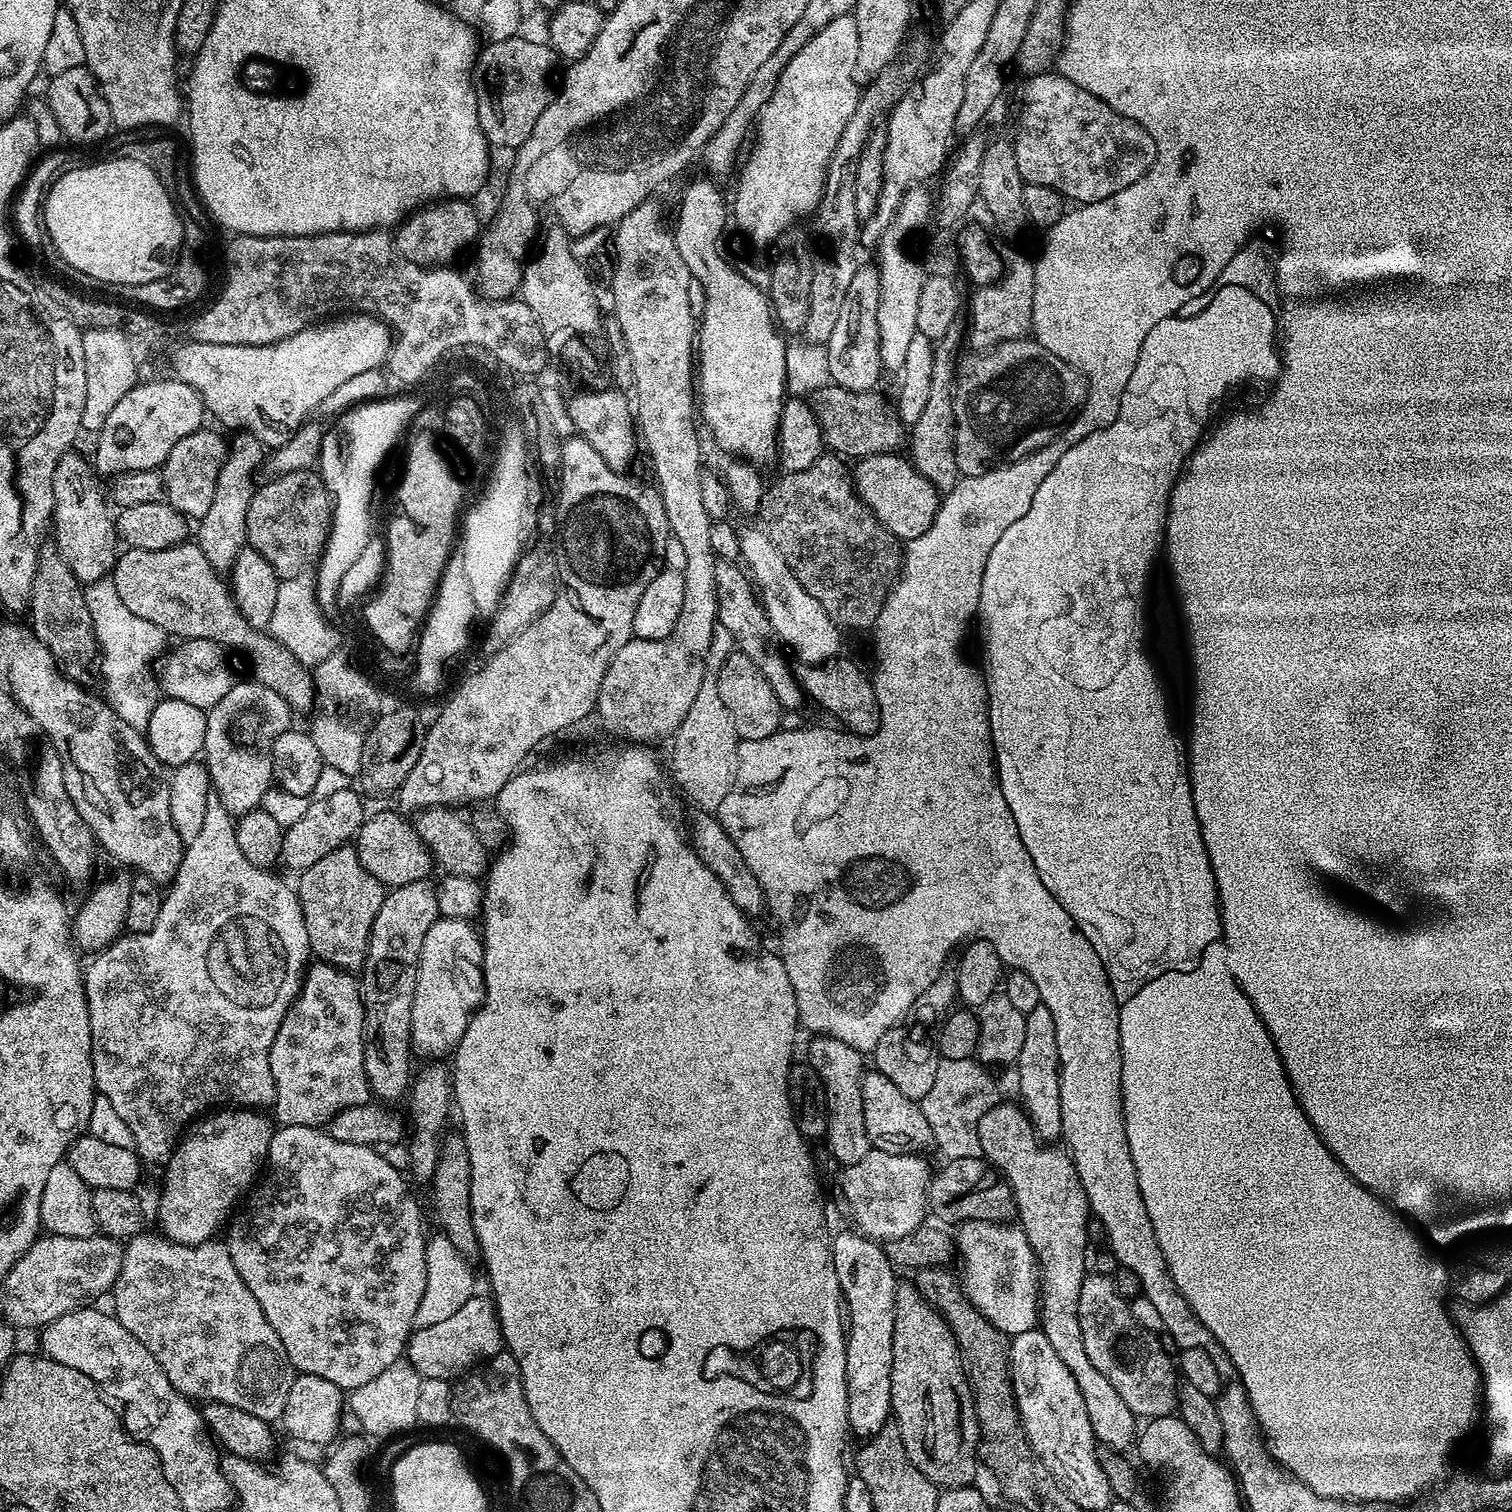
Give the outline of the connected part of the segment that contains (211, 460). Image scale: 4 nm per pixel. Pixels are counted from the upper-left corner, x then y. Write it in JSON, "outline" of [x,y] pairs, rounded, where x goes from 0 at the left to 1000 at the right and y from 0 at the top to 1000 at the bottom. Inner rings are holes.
{"outline":[[[138,282],[133,282],[128,287],[123,287],[123,290],[115,292],[115,298],[112,298],[107,308],[108,331],[123,343],[135,341],[136,337],[139,337],[139,332],[142,332],[142,321],[144,319],[144,311],[149,301],[149,291],[144,286],[140,286]]]}

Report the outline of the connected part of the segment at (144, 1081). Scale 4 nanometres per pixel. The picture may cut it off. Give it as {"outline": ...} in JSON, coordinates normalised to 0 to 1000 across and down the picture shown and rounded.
{"outline":[[[138,528],[136,541],[134,541],[134,550],[128,554],[128,557],[123,559],[116,579],[108,591],[108,596],[107,602],[104,602],[104,610],[102,610],[99,616],[85,616],[80,618],[79,621],[71,625],[69,629],[62,632],[61,638],[55,641],[56,657],[58,661],[61,682],[61,704],[63,721],[65,724],[73,726],[81,742],[86,745],[89,761],[96,771],[110,771],[122,744],[144,731],[175,734],[177,733],[177,730],[177,732],[182,731],[183,719],[179,710],[179,692],[181,689],[181,684],[184,684],[184,679],[187,679],[187,673],[190,670],[190,666],[196,662],[196,659],[201,651],[201,644],[205,637],[205,628],[196,588],[194,585],[192,587],[189,583],[185,582],[181,577],[182,576],[177,574],[168,573],[168,570],[163,570],[163,565],[157,562],[155,541],[145,529]]]}

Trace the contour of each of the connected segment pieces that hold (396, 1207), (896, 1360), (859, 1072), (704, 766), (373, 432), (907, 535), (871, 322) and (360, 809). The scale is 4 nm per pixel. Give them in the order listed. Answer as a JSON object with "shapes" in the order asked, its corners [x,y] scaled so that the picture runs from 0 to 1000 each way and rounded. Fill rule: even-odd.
{"shapes":[[[[189,743],[181,748],[174,778],[166,786],[163,792],[164,797],[153,805],[149,812],[149,815],[151,815],[149,825],[155,835],[155,840],[160,843],[160,848],[165,851],[165,856],[171,858],[171,864],[173,864],[173,869],[176,869],[176,874],[179,874],[179,877],[181,877],[181,882],[187,885],[187,893],[189,893],[189,898],[196,908],[216,911],[227,919],[242,917],[242,914],[250,911],[253,906],[258,906],[258,903],[261,903],[268,896],[271,884],[274,880],[274,869],[276,867],[279,856],[282,853],[280,807],[278,805],[277,795],[272,792],[272,788],[270,786],[271,781],[268,776],[258,771],[258,769],[255,769],[255,766],[248,759],[234,755],[224,755],[211,745],[206,746],[199,743]]],[[[593,849],[591,852],[590,872],[590,905],[589,922],[590,933],[595,934],[595,953],[603,966],[608,968],[608,973],[620,983],[640,983],[647,971],[648,942],[646,940],[646,927],[643,925],[643,916],[640,915],[635,898],[635,890],[627,879],[624,870],[611,859],[605,849]]],[[[540,685],[534,690],[534,703],[540,709],[542,718],[545,719],[545,731],[548,747],[546,757],[550,761],[556,771],[563,771],[570,769],[575,761],[573,742],[571,741],[571,724],[569,722],[569,714],[573,709],[569,696],[565,696],[558,689],[548,685]]],[[[474,411],[470,417],[469,429],[465,439],[464,452],[451,479],[443,488],[443,507],[445,518],[460,532],[462,536],[476,536],[478,528],[484,522],[487,514],[489,487],[483,478],[478,460],[475,458],[475,446],[480,435],[486,431],[483,417]],[[452,523],[452,524],[451,524]]],[[[264,261],[257,267],[251,267],[250,264],[244,265],[236,267],[229,272],[224,273],[222,281],[215,285],[212,296],[212,303],[210,305],[210,314],[217,322],[217,325],[221,331],[221,343],[226,345],[226,343],[247,343],[245,338],[246,336],[246,319],[249,317],[249,312],[255,306],[253,300],[255,296],[262,290],[262,286],[267,282],[267,278],[274,276],[275,272],[278,272],[279,267],[274,265],[274,261]]],[[[588,300],[586,302],[572,302],[565,305],[566,312],[565,310],[565,320],[567,323],[568,327],[571,329],[575,336],[579,339],[581,345],[586,348],[593,354],[593,356],[596,358],[600,358],[607,356],[614,349],[619,345],[619,339],[622,337],[622,329],[618,321],[610,315],[610,313],[604,310],[603,304],[595,302],[595,300]]],[[[579,176],[567,177],[562,184],[562,189],[560,189],[560,197],[557,197],[557,205],[554,205],[552,218],[549,218],[549,224],[546,226],[550,253],[563,259],[577,259],[583,248],[580,214],[581,181]]],[[[235,521],[224,522],[212,529],[207,528],[205,536],[197,541],[197,544],[188,548],[188,556],[185,558],[185,569],[190,574],[194,574],[196,578],[201,577],[210,567],[216,567],[221,562],[228,560],[235,554],[238,545],[242,542],[241,530]]]]}

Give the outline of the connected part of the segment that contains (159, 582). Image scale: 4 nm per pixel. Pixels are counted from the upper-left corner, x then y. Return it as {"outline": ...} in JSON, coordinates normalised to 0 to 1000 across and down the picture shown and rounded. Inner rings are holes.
{"outline":[[[122,358],[116,360],[110,364],[91,364],[91,362],[83,362],[77,367],[77,373],[74,375],[73,383],[75,390],[78,390],[78,396],[83,400],[83,403],[91,406],[91,409],[97,409],[97,411],[102,411],[102,414],[106,415],[112,421],[119,421],[120,424],[122,423],[141,423],[149,430],[154,432],[159,431],[164,436],[167,441],[166,449],[169,452],[181,456],[181,459],[185,459],[188,464],[193,468],[194,472],[198,472],[207,468],[207,445],[198,439],[189,430],[189,427],[185,426],[177,417],[171,415],[166,415],[161,411],[161,406],[156,401],[151,387],[147,384],[146,379],[136,372],[136,366],[134,366],[132,359]]]}

